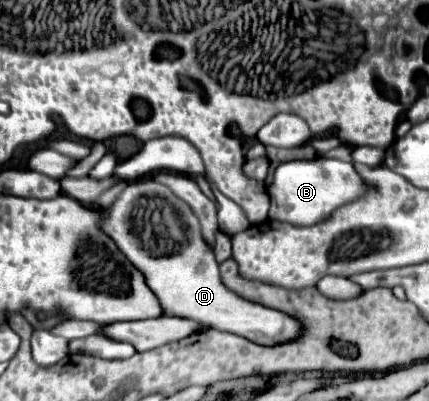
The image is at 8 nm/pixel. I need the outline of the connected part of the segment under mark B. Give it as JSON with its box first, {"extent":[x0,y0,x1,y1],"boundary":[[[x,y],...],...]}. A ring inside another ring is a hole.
{"extent":[268,158,366,226],"boundary":[[[314,158],[310,162],[294,160],[294,162],[280,164],[274,172],[274,184],[268,188],[268,192],[270,192],[270,202],[272,202],[270,220],[290,222],[296,226],[312,226],[312,224],[326,220],[338,206],[360,198],[366,192],[366,184],[362,182],[358,172],[354,170],[352,162],[342,162],[342,160],[334,160],[334,158]]]}

